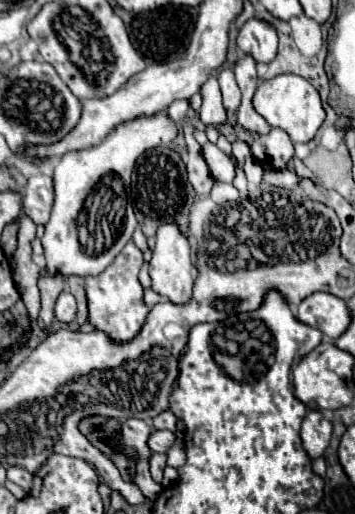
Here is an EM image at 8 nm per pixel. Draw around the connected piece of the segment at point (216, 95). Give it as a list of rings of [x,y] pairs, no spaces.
[[[209,78],[205,86],[199,88],[199,94],[202,96],[202,106],[199,111],[199,117],[204,124],[213,124],[221,126],[225,122],[225,108],[221,104],[221,92],[217,78]]]

